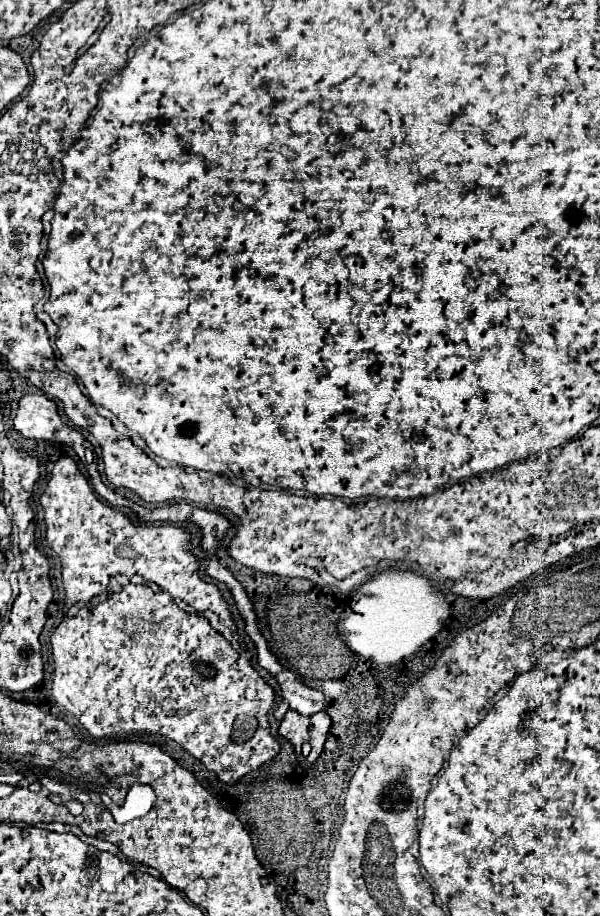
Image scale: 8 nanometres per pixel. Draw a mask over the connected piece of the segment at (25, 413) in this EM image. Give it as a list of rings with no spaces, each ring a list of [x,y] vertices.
[[[44,394],[22,396],[14,418],[14,428],[26,438],[50,442],[57,440],[54,444],[70,445],[84,464],[85,449],[93,450],[93,446],[86,442],[78,430],[64,424],[56,402]]]

